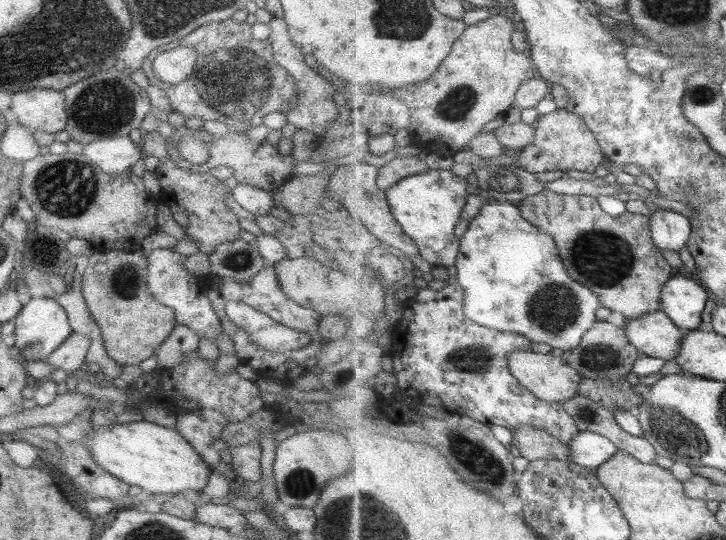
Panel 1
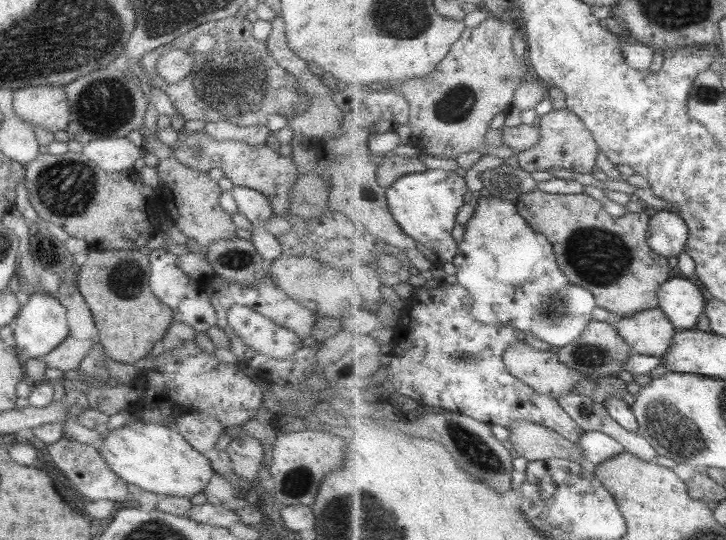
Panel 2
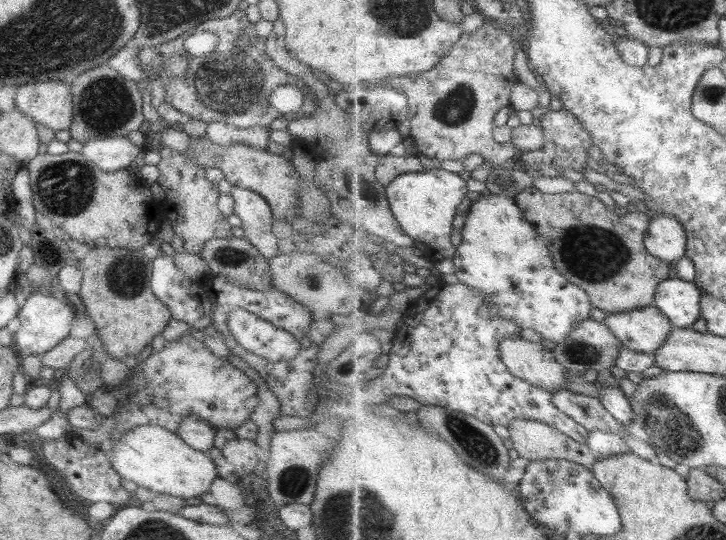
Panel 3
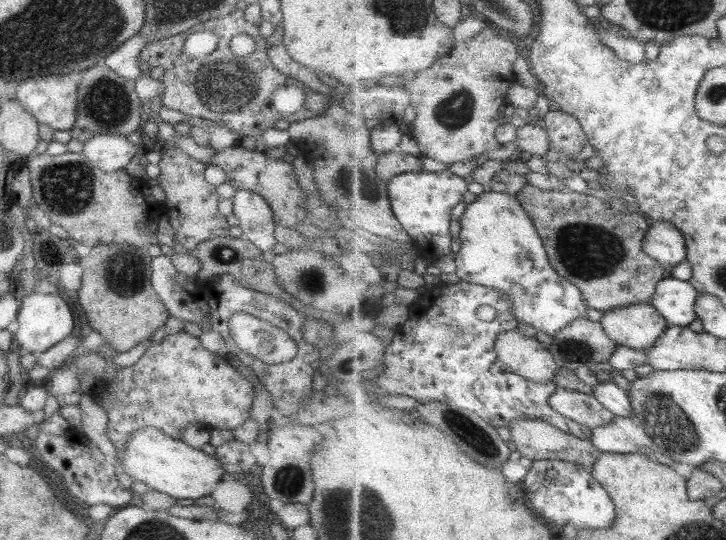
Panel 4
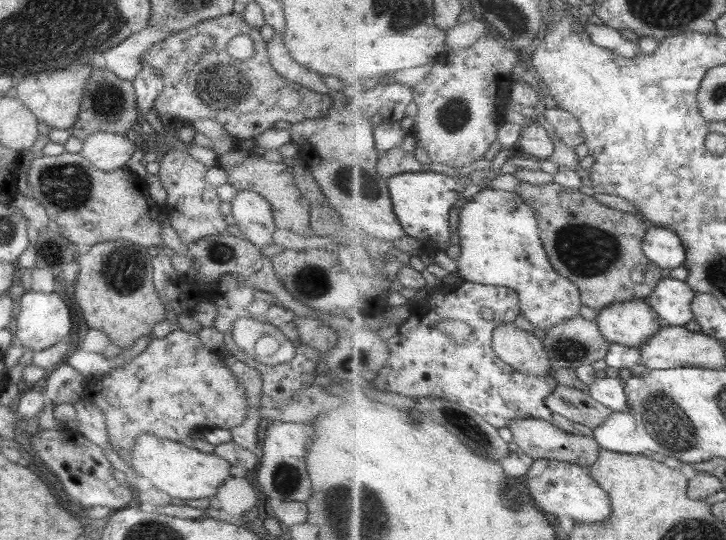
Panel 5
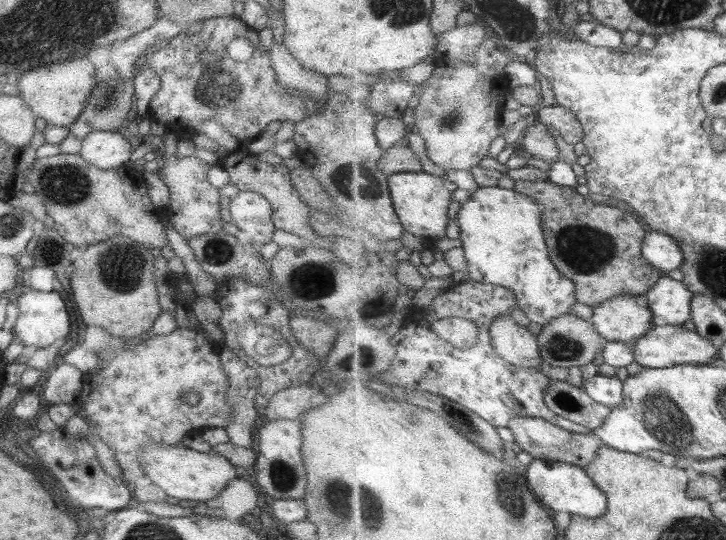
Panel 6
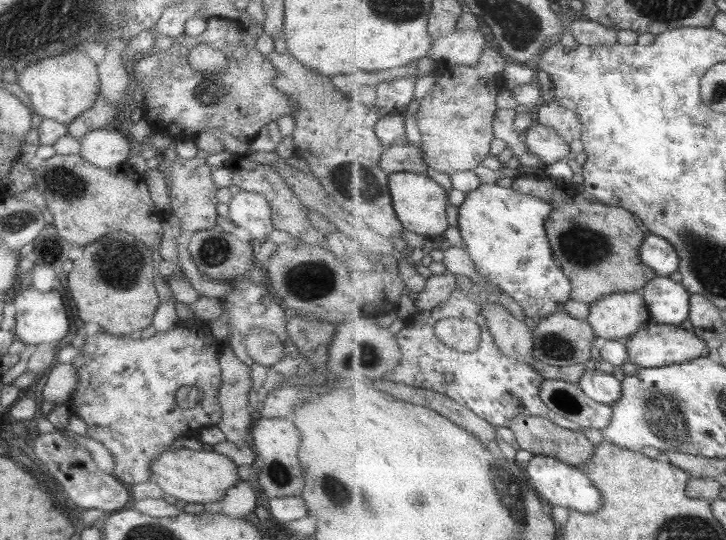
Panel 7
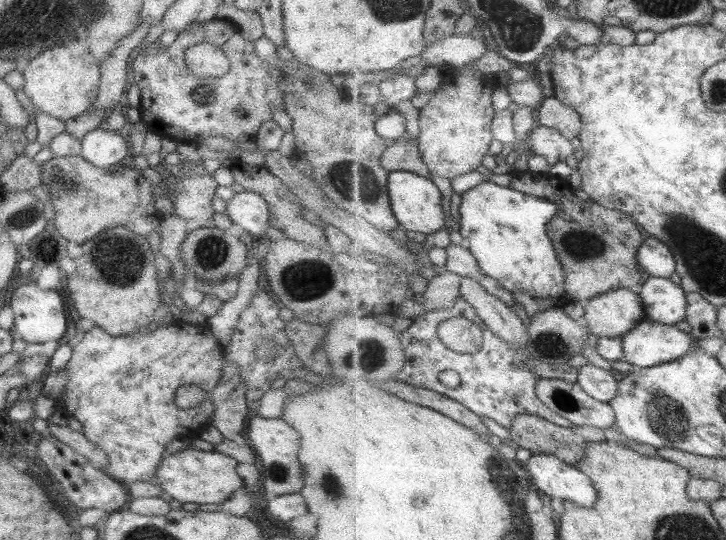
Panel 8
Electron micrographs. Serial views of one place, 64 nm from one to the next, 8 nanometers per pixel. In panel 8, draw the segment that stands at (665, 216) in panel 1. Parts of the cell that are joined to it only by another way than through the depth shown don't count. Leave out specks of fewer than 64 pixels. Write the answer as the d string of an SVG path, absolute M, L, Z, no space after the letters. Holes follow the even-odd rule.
M648 235L639 252L640 265L652 277L672 278L676 274L679 260L666 242Z

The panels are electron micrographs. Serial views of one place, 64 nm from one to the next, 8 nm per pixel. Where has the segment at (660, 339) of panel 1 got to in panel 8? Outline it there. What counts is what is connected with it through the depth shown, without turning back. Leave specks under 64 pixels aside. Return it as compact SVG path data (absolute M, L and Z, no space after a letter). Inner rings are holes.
M638 289L611 290L584 303L586 315L583 320L598 337L623 337L648 318L647 307Z

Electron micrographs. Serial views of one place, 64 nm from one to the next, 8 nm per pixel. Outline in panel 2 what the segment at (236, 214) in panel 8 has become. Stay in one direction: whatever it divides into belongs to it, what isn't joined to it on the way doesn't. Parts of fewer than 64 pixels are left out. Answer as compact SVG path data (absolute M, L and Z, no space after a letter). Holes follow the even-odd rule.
M233 186L228 191L235 198L239 214L251 222L251 241L260 257L267 263L280 258L282 245L277 236L266 230L266 223L273 215L271 202L261 192L243 186Z

